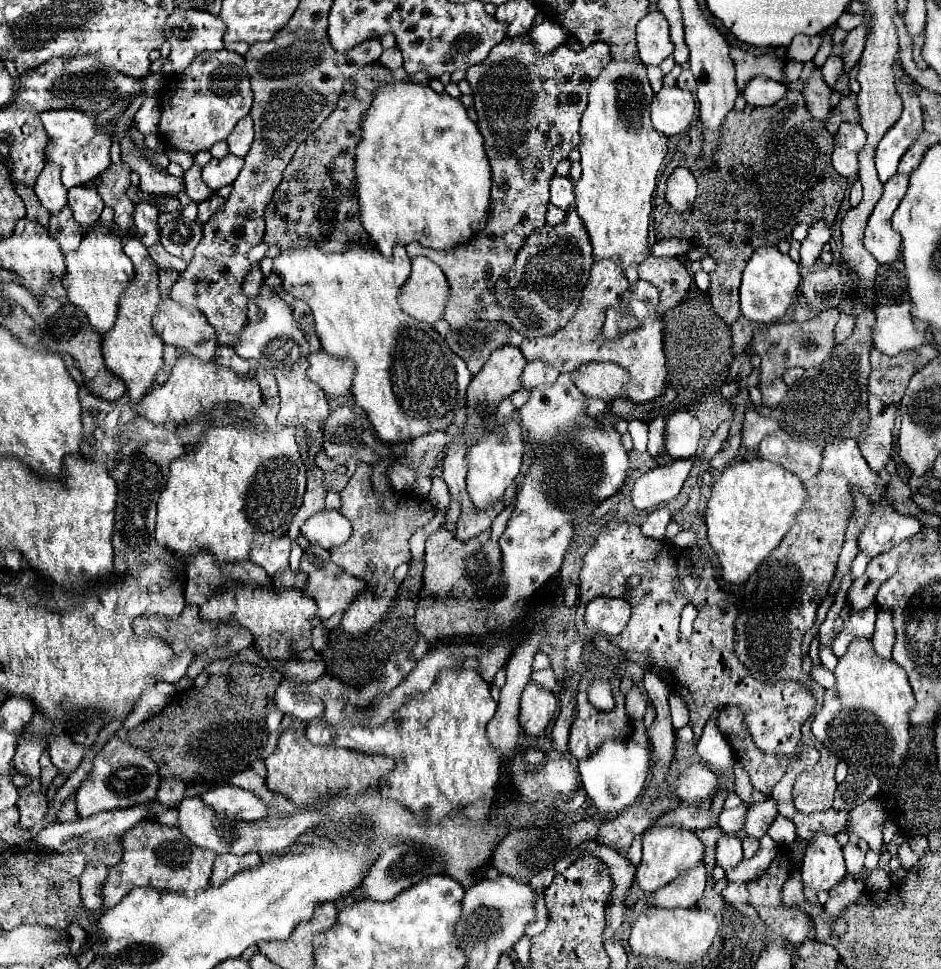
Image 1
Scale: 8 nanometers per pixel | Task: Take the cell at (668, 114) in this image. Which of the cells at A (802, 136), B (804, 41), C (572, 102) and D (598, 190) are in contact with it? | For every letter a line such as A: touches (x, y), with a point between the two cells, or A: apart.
A: touches (688, 127)
B: apart
C: apart
D: touches (651, 120)

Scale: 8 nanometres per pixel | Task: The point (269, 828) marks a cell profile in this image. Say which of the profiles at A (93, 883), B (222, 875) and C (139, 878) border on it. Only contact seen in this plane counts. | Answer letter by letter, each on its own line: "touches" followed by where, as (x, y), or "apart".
A: apart
B: touches (239, 854)
C: touches (194, 842)

